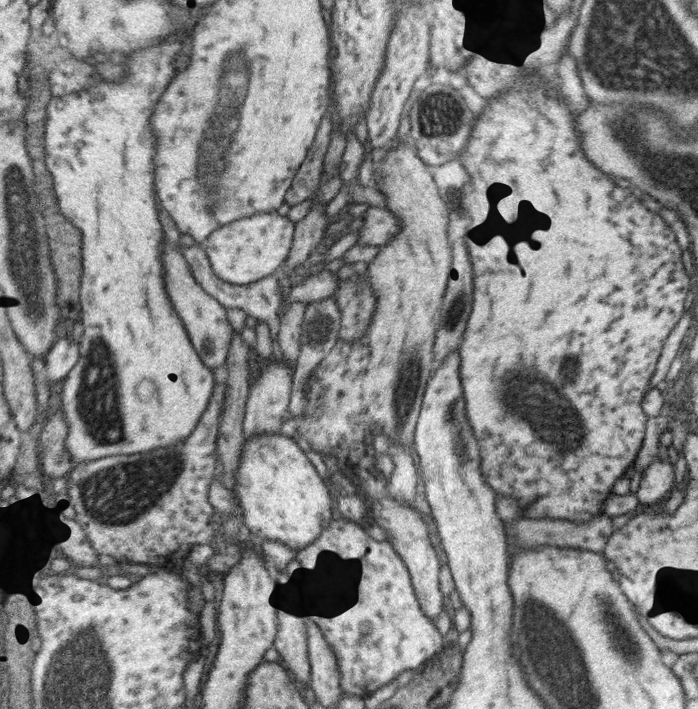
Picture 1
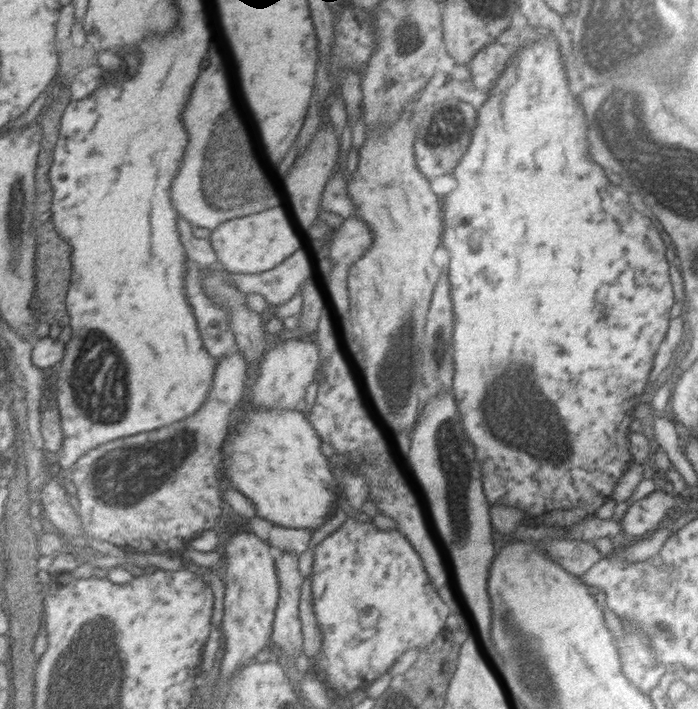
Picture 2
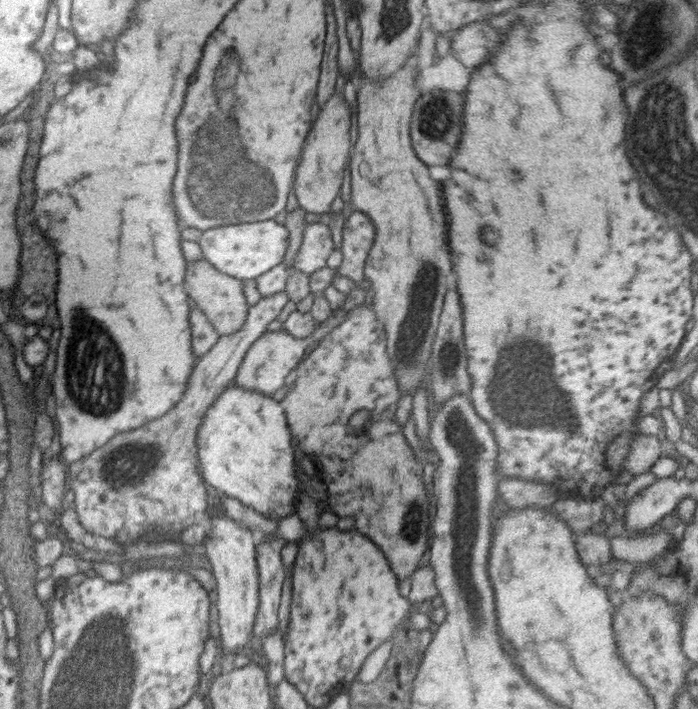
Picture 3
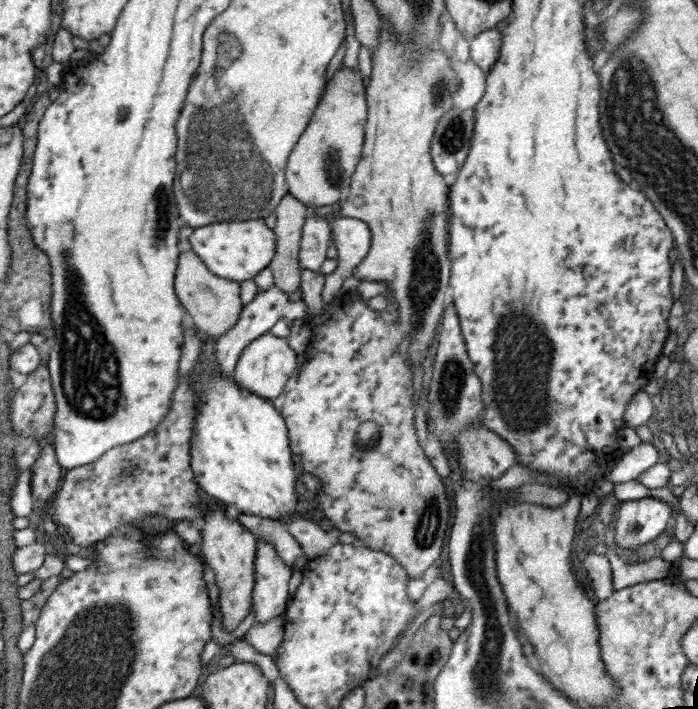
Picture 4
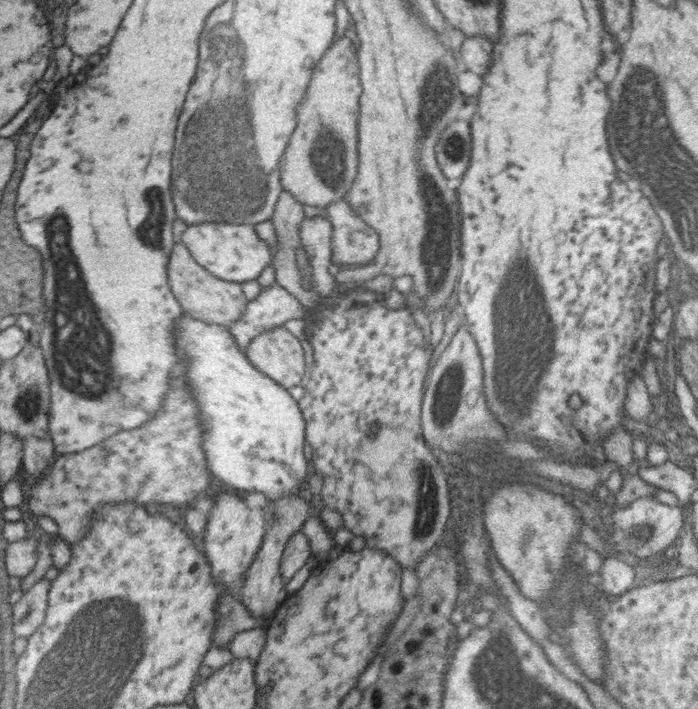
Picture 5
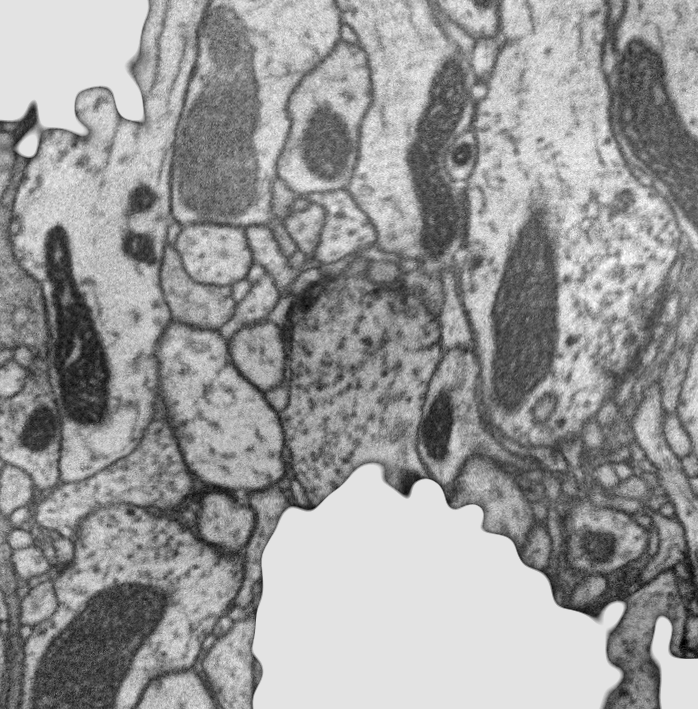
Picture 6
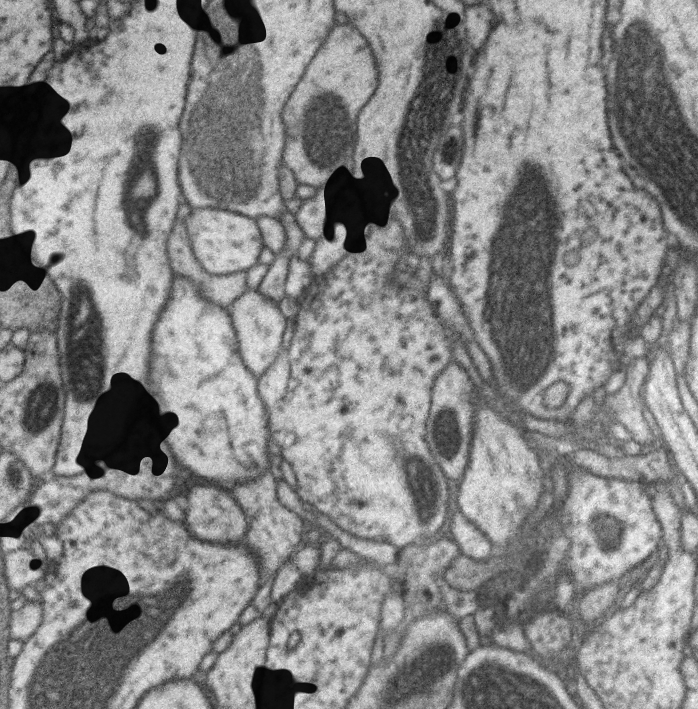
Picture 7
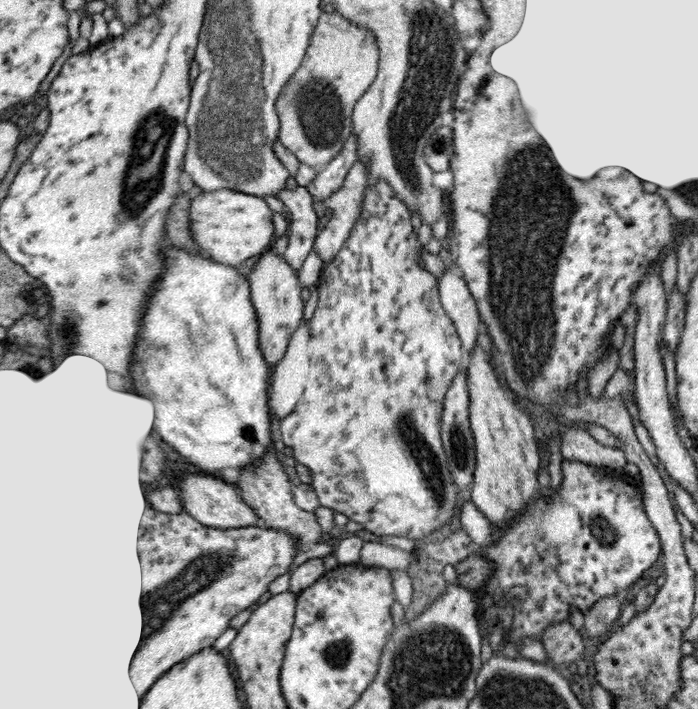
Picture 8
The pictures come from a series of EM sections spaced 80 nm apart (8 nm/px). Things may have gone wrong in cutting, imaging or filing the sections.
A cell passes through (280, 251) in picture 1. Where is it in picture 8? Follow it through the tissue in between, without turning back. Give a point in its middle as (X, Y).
(235, 226)

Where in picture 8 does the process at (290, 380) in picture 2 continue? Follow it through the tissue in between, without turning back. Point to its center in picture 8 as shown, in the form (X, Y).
(277, 294)

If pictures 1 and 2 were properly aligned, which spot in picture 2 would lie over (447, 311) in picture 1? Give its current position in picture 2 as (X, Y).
(430, 327)

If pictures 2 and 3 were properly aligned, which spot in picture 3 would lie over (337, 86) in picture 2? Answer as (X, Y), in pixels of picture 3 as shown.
(338, 76)

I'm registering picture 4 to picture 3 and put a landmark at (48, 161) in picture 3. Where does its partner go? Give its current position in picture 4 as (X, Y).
(46, 166)

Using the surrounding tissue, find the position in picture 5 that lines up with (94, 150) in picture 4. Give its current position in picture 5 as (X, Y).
(90, 157)

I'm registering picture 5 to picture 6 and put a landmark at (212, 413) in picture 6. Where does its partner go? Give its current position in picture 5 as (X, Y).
(226, 396)

